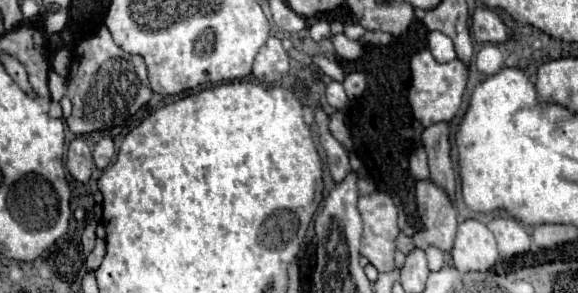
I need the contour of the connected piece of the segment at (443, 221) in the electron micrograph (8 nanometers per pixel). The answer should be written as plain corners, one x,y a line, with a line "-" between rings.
430,179
416,181
416,203
424,223
424,231
414,235
416,247
426,249
426,245
436,245
442,251
450,251
458,227
458,211
446,191

